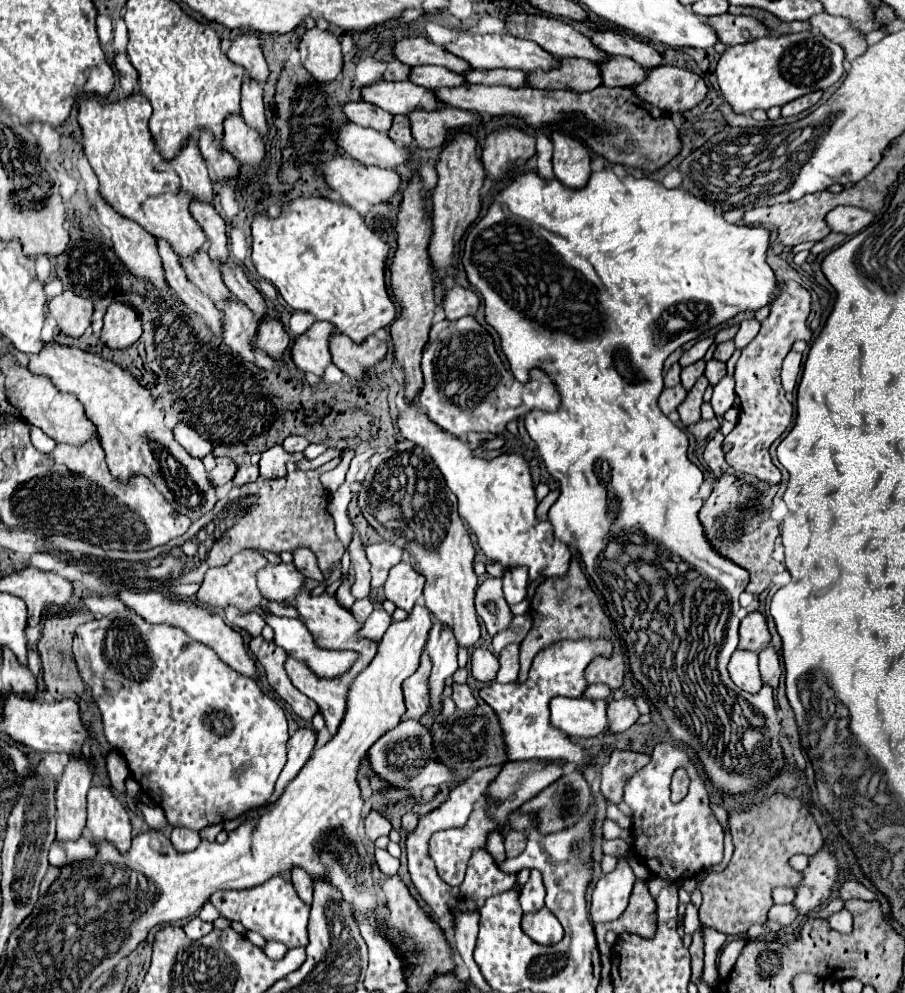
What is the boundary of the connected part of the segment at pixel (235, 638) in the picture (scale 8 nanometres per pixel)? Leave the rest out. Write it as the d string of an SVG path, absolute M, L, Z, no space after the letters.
M122 590L120 598L124 600L124 604L134 610L136 614L140 614L144 620L148 620L150 624L170 624L176 628L184 628L184 632L192 638L198 640L202 644L206 644L208 648L212 648L218 658L228 664L230 668L234 668L236 672L256 680L258 678L258 668L256 668L256 660L252 658L252 654L248 652L248 648L244 646L242 634L236 632L234 628L230 628L228 624L224 624L224 620L218 614L208 612L204 606L200 604L184 604L184 602L176 602L166 598L162 592L134 592L134 590Z

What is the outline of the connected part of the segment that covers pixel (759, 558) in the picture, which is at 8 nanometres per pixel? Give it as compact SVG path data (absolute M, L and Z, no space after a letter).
M724 474L714 484L710 498L704 502L704 506L700 510L700 522L706 530L706 536L712 542L712 546L716 550L720 550L722 556L730 558L732 562L740 564L742 568L746 568L750 572L748 592L760 594L762 590L766 590L770 586L772 576L784 570L784 564L780 564L772 558L774 542L780 534L778 522L772 520L768 512L764 512L764 514L756 512L754 504L750 502L750 498L754 498L754 496L756 496L754 488L750 488L748 484L740 482L738 478L734 478L730 474Z

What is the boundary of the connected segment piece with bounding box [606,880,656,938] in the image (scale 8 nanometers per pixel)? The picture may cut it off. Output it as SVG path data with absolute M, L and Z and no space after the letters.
M636 880L626 912L618 920L610 922L606 926L606 930L612 930L616 934L630 932L630 934L638 934L642 938L652 938L656 932L654 906L656 904L654 904L646 884L642 880Z

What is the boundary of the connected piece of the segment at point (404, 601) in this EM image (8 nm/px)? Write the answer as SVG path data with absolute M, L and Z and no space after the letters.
M408 562L396 564L390 570L388 580L384 584L386 598L404 612L412 610L416 600L422 596L422 588L424 588L424 576L420 576Z

